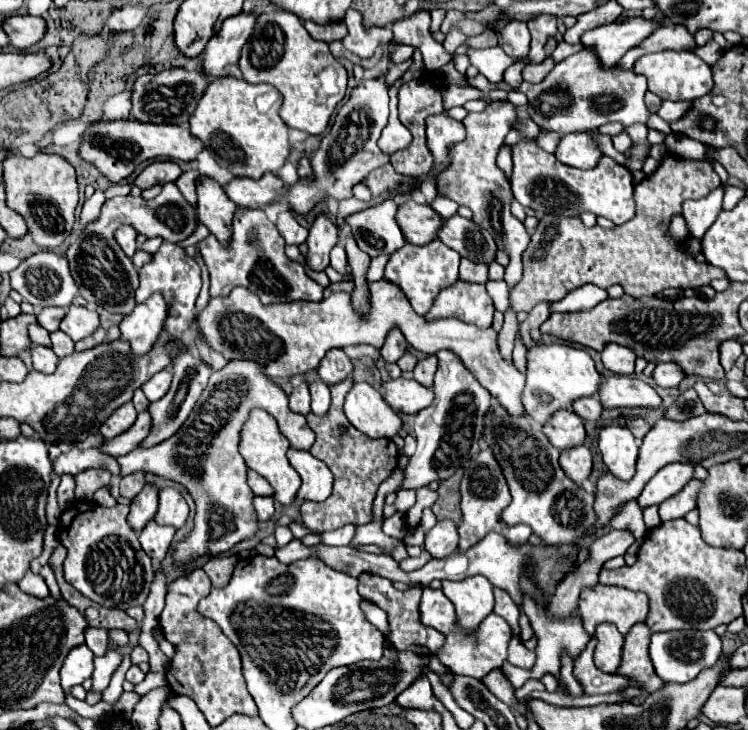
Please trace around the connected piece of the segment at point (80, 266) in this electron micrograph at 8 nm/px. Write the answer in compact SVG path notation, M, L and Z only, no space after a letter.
M172 182L164 184L162 192L152 200L128 194L128 196L114 196L104 202L100 216L94 222L86 224L82 234L70 244L66 258L70 262L70 272L80 288L82 298L116 314L130 314L134 310L136 306L134 292L138 286L136 278L138 272L134 264L124 254L120 254L120 246L114 238L116 228L124 224L132 226L138 234L146 234L148 238L162 236L168 242L180 242L188 238L196 228L192 206L184 200L180 190Z

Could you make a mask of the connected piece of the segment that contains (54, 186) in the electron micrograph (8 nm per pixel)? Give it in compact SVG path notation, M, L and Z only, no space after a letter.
M8 150L4 158L4 186L8 208L16 210L26 220L30 236L40 248L56 248L68 238L74 226L74 208L78 204L78 182L66 158L48 152L26 158L20 152Z

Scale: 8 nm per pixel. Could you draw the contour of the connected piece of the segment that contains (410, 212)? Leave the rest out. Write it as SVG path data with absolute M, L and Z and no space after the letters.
M406 200L398 206L396 220L406 236L406 242L416 246L426 246L438 236L440 224L444 224L442 216L426 204L418 204L414 200Z

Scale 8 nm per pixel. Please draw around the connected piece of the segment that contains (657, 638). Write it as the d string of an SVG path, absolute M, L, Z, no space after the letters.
M676 630L676 632L656 632L650 642L650 658L654 662L656 674L664 682L690 682L700 670L712 668L722 656L722 640L714 630Z

